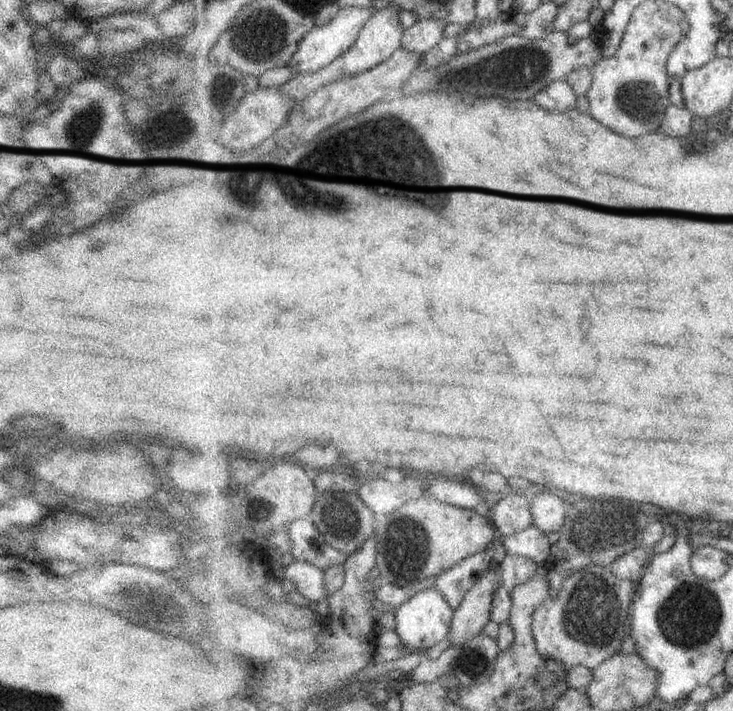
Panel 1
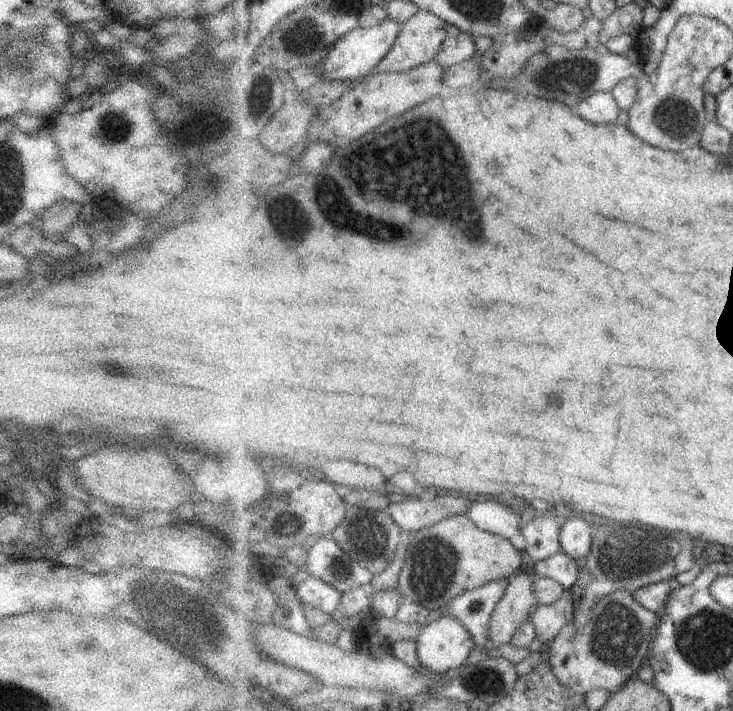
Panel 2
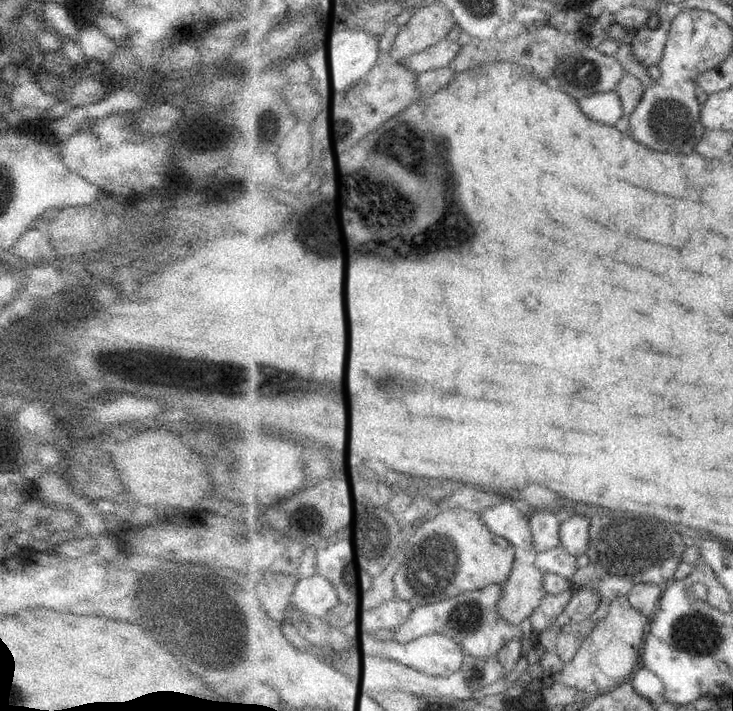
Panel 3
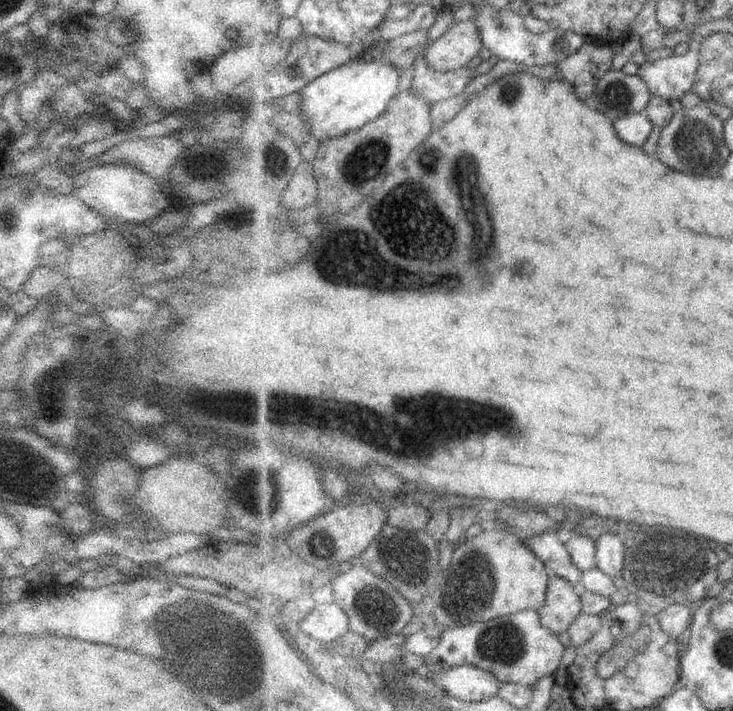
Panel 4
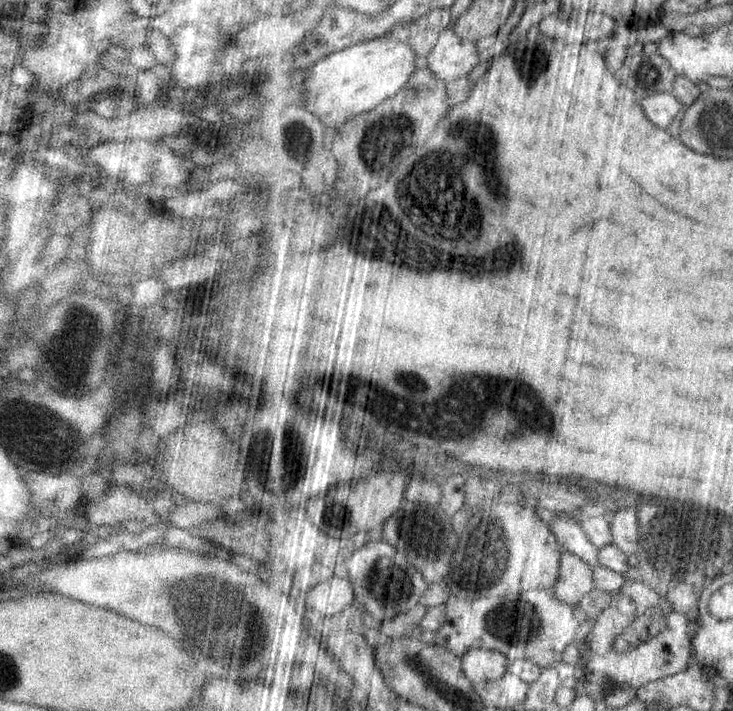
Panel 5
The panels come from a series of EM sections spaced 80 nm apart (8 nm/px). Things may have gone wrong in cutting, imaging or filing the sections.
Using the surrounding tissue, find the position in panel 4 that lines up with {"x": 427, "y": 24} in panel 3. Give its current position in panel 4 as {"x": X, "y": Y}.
{"x": 448, "y": 49}

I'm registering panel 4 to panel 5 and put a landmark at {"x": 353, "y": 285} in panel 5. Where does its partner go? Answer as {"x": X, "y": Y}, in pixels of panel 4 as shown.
{"x": 337, "y": 312}

